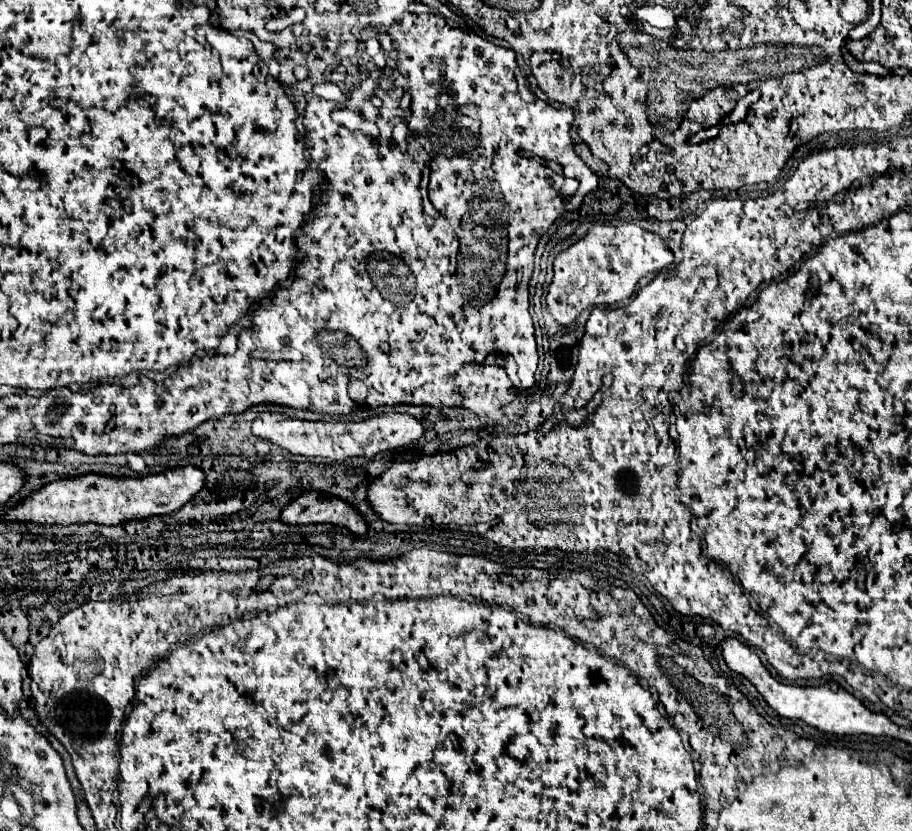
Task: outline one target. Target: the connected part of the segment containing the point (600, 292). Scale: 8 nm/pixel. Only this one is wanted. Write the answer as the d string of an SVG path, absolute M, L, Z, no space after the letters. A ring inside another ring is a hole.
M636 224L624 226L594 226L590 232L572 244L566 252L554 260L554 280L548 288L548 310L562 326L574 322L582 310L614 304L630 298L636 284L650 272L658 272L670 266L672 252L664 242Z

